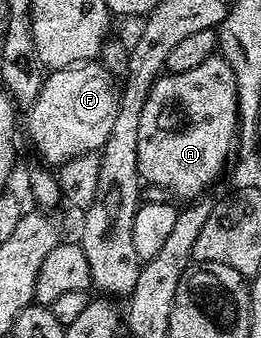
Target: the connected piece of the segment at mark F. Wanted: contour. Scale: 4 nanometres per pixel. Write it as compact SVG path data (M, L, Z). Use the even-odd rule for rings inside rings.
M97 62L78 64L78 68L58 68L44 77L40 94L28 105L29 117L23 120L30 142L41 151L49 166L60 166L88 152L100 153L115 123L119 88L113 85L109 69Z

